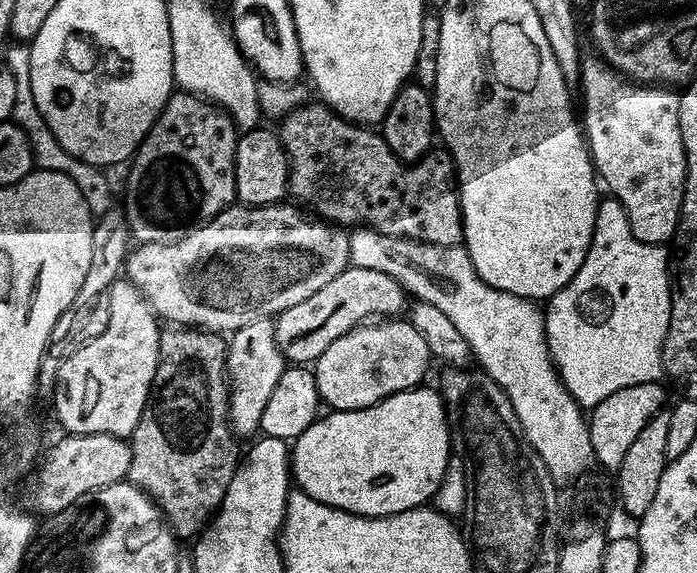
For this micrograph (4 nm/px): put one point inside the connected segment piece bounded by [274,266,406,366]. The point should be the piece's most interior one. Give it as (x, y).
(357, 296)

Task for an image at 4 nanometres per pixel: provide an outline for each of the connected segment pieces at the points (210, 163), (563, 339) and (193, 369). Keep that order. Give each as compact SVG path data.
M173 91L156 124L130 161L128 185L124 188L122 211L128 219L133 241L142 244L172 244L185 232L212 220L236 200L236 142L238 129L224 109L193 92Z
M615 198L607 199L597 203L594 234L586 262L582 262L578 274L570 278L566 287L555 292L543 309L544 333L552 364L568 393L584 410L591 410L616 390L639 383L654 383L664 376L662 346L672 305L669 249L663 244L647 244L634 238L626 210Z
M168 326L160 333L160 361L154 374L152 389L148 392L148 401L142 410L142 418L138 418L138 426L132 431L130 443L132 446L132 457L130 458L130 470L127 479L131 480L134 486L138 486L160 507L165 520L172 525L172 531L177 537L195 538L200 535L208 526L209 520L216 515L216 509L220 507L222 498L230 486L230 478L234 478L236 467L242 459L242 448L239 448L238 437L232 430L230 417L228 415L228 401L230 399L230 381L226 375L228 363L228 345L225 337L219 332L205 332L203 328L185 328L183 326Z

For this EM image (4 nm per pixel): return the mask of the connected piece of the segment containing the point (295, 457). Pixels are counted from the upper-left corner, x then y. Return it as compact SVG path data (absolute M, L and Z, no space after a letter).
M421 386L411 388L405 392L399 392L393 396L388 396L384 400L379 400L374 406L369 408L359 408L349 412L329 411L329 416L321 415L312 423L309 428L302 430L296 439L290 444L290 476L295 487L299 491L310 494L318 502L322 502L331 508L337 508L343 512L353 512L356 516L397 516L399 512L405 512L411 508L423 508L436 495L440 484L444 481L447 472L448 461L453 458L452 435L448 429L448 412L444 408L444 397L440 395L435 387Z

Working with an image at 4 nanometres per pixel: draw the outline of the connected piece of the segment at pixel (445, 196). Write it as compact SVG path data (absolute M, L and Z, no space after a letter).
M305 102L300 107L293 108L287 116L279 121L280 128L278 127L280 141L284 147L284 152L288 156L288 191L293 197L297 196L295 199L301 205L309 204L309 206L304 206L311 209L319 219L331 222L337 226L349 226L348 224L352 224L351 226L367 226L387 236L400 236L403 240L421 240L424 244L437 244L438 246L450 246L451 244L460 244L463 241L464 223L460 213L460 194L456 183L456 161L453 160L452 155L447 150L436 146L429 151L427 156L423 156L422 159L412 163L405 162L396 157L394 150L390 150L390 146L384 141L383 135L379 131L362 124L353 124L352 121L342 118L323 102L315 103Z

